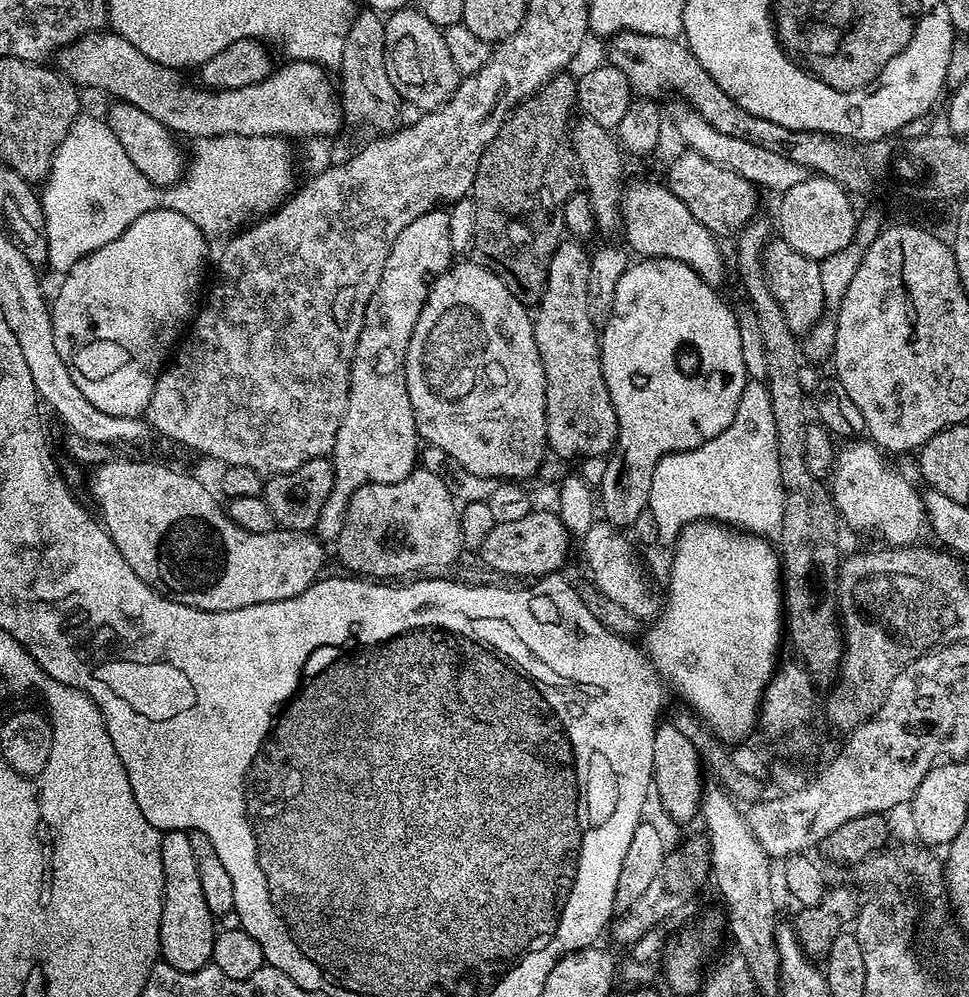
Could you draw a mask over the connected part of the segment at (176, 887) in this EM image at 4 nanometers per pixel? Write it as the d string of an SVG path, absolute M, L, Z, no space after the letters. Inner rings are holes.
M166 832L161 835L162 878L164 879L164 901L162 902L162 926L160 927L160 956L163 963L174 966L174 970L193 972L209 967L218 931L210 906L202 895L202 885L198 879L198 866L194 863L194 850L190 846L187 832Z

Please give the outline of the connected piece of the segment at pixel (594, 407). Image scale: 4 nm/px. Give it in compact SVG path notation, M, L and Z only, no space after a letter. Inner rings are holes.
M562 242L558 250L554 250L554 258L550 258L550 270L546 274L546 290L535 309L532 322L534 342L538 346L538 354L542 358L546 374L547 447L551 455L567 462L580 460L583 456L607 457L616 447L618 432L614 406L610 402L610 394L606 390L606 378L602 374L598 325L590 322L590 314L586 310L586 290L590 286L592 257L589 249L586 250L584 247L585 245L580 242Z

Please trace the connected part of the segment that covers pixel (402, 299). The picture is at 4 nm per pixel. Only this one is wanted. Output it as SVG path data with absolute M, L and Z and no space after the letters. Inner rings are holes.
M440 206L422 214L422 218L414 218L414 222L394 238L394 246L390 246L382 282L378 282L378 290L374 290L366 306L362 334L352 359L348 409L342 426L338 426L338 438L330 453L334 484L314 529L316 539L321 542L335 542L342 534L354 490L367 484L402 482L402 478L418 467L416 419L406 390L406 350L433 279L453 263L450 218Z

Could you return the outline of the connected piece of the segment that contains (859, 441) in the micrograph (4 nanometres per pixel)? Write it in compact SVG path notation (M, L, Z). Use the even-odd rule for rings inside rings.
M857 438L845 443L837 451L836 466L830 477L830 491L832 500L836 503L839 519L845 525L848 524L856 532L869 532L877 536L880 542L894 548L906 548L917 543L920 531L925 531L926 517L924 514L924 497L900 472L895 472L887 464L885 453L877 448L875 444L864 438Z

